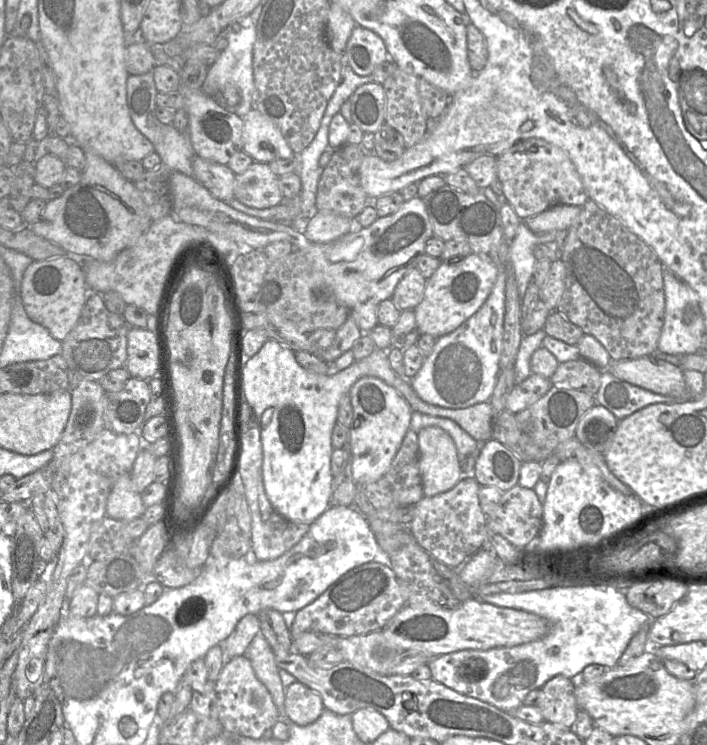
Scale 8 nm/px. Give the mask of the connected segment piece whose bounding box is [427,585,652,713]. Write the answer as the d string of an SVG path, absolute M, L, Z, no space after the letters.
M585 585L585 586L555 586L550 587L547 589L542 590L535 590L535 591L528 591L528 592L519 592L519 593L497 593L497 594L491 594L486 595L484 597L474 597L479 598L485 603L493 604L499 607L505 607L505 608L514 608L523 610L526 612L530 612L533 614L536 614L544 619L546 619L549 623L549 631L545 636L543 636L540 639L537 639L532 642L528 642L525 644L513 646L513 647L498 647L498 648L492 648L489 650L459 650L451 653L447 653L438 657L435 657L433 659L430 659L429 665L432 673L432 679L434 679L437 682L440 682L444 684L445 686L461 693L469 697L477 698L481 701L487 702L489 704L492 704L496 706L497 708L512 713L516 708L523 705L523 701L526 698L527 694L534 690L534 689L540 689L543 687L543 685L549 681L551 678L553 678L556 675L563 675L566 676L572 680L577 680L583 671L583 669L590 665L590 664L600 664L606 667L607 669L612 669L618 665L618 660L625 651L629 641L631 638L635 635L635 633L640 629L640 627L645 623L650 623L651 627L651 617L642 612L639 609L636 609L632 607L626 600L623 590L620 590L617 587L614 586L601 586L601 587L595 587L591 585Z

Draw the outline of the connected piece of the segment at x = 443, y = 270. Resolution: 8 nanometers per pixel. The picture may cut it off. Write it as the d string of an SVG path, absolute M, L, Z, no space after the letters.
M475 253L459 258L454 263L441 261L436 271L427 279L423 299L414 309L420 335L428 334L438 339L456 330L484 304L498 271L499 266L494 261Z

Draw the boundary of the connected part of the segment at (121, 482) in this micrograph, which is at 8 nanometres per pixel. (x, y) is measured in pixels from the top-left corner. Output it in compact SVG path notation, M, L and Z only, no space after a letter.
M130 473L118 477L107 499L106 515L129 522L142 517L145 510L142 494L136 490Z

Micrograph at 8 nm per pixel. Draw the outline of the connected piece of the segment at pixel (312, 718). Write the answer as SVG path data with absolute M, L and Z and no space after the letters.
M299 681L286 688L284 708L287 721L299 726L314 723L325 710L321 696Z

